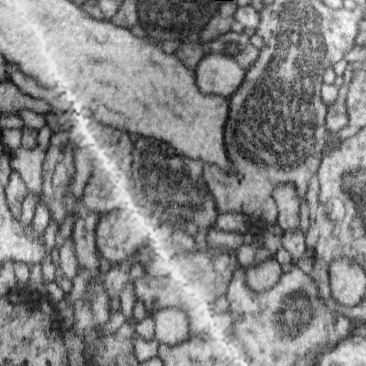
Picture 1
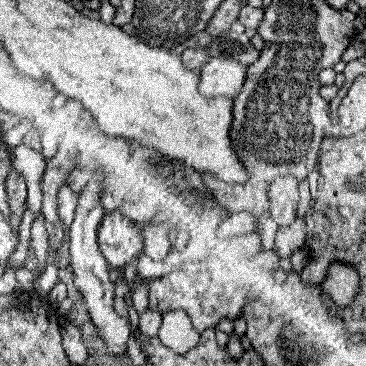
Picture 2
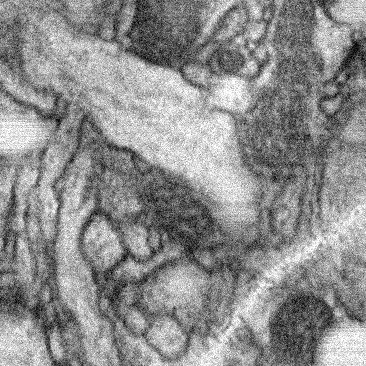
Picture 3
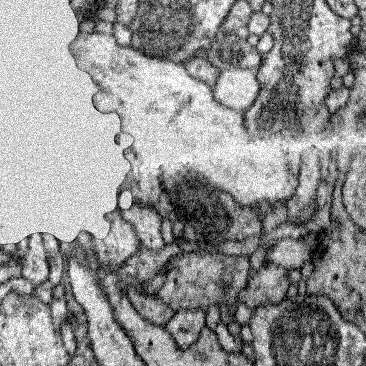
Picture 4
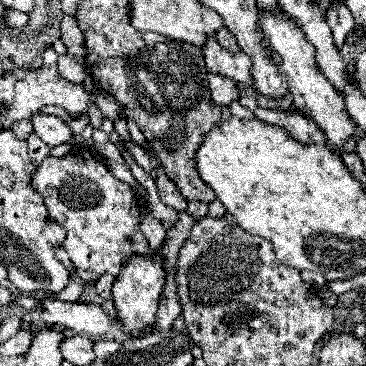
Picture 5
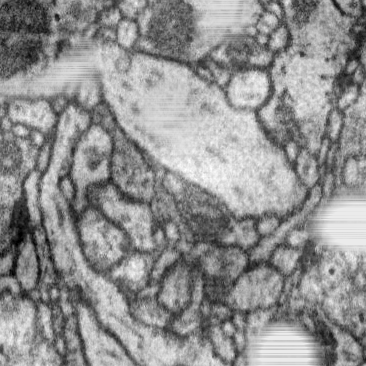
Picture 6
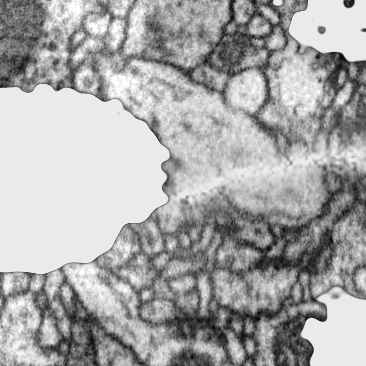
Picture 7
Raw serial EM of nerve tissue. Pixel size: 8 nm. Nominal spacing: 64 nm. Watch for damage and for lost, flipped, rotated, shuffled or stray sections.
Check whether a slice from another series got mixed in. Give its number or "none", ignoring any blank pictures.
5

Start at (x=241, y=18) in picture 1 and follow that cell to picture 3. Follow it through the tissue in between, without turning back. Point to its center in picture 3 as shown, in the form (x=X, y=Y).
(x=254, y=31)

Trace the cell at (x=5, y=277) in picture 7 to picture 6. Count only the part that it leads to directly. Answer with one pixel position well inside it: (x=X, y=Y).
(x=8, y=283)

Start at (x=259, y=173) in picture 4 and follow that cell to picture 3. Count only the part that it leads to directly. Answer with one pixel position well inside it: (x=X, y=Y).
(x=150, y=108)

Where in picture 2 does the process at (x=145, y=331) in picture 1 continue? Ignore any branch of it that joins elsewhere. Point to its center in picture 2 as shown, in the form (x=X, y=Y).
(x=149, y=324)

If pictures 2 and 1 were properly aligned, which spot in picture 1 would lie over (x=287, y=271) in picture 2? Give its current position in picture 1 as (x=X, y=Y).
(x=291, y=268)

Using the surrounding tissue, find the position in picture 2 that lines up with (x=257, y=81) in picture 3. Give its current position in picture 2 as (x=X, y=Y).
(x=257, y=67)

